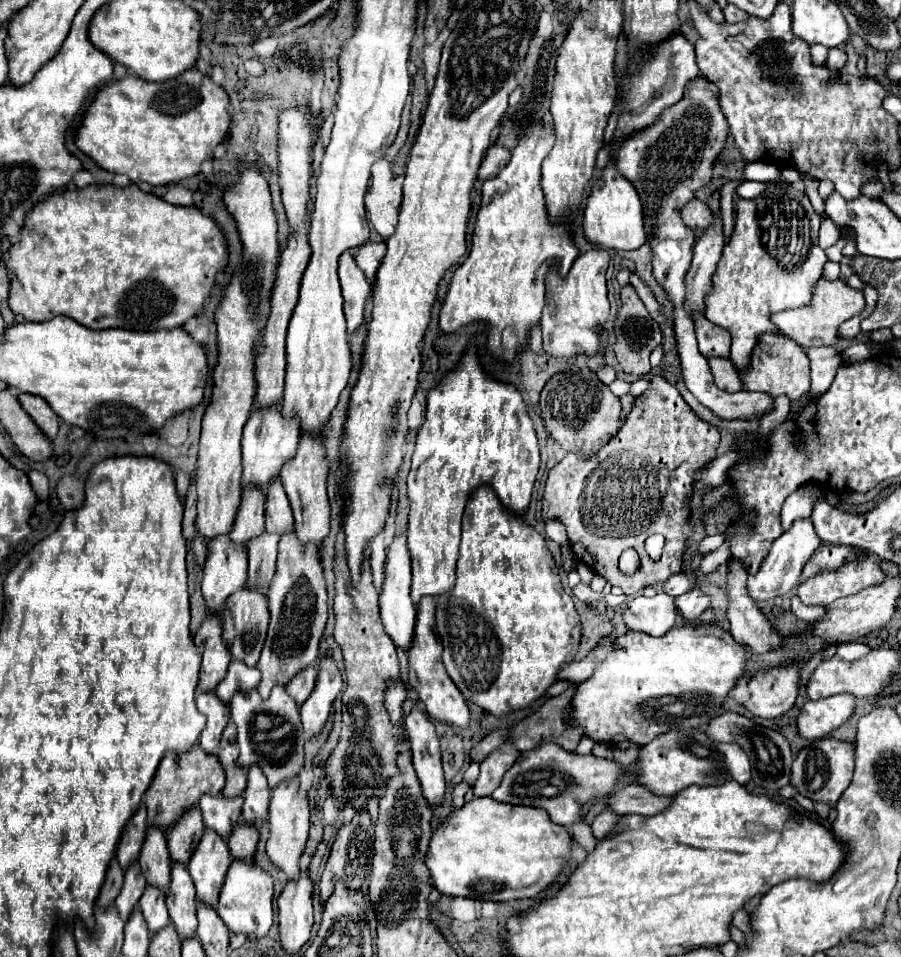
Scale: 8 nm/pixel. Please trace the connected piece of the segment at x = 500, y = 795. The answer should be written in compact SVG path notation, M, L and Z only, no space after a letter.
M543 744L531 752L521 754L521 758L505 772L501 786L493 792L493 800L543 808L555 824L571 826L581 820L581 806L587 800L601 802L615 790L621 774L623 770L617 770L613 760L595 758L593 754L569 754L557 744Z

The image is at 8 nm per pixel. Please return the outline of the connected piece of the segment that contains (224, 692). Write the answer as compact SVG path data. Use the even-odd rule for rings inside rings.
M231 660L229 670L225 674L225 680L221 680L221 684L217 684L217 696L229 704L231 696L235 692L249 692L253 688L259 686L259 670L257 668L249 668L247 664L241 664L241 660Z

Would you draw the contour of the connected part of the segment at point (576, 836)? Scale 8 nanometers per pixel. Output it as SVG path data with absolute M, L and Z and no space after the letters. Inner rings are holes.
M585 822L575 824L573 828L569 828L569 834L571 834L571 836L573 836L573 840L575 840L575 842L579 842L587 852L591 852L591 850L595 848L595 844L597 844L597 838L593 838L591 828L589 828Z

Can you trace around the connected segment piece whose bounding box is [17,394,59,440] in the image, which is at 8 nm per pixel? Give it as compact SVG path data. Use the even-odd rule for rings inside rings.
M19 394L17 398L19 398L21 408L31 416L31 420L39 426L39 430L49 440L53 440L57 436L57 430L59 430L59 418L49 408L49 404L45 400L41 400L39 396L33 396L33 394Z

